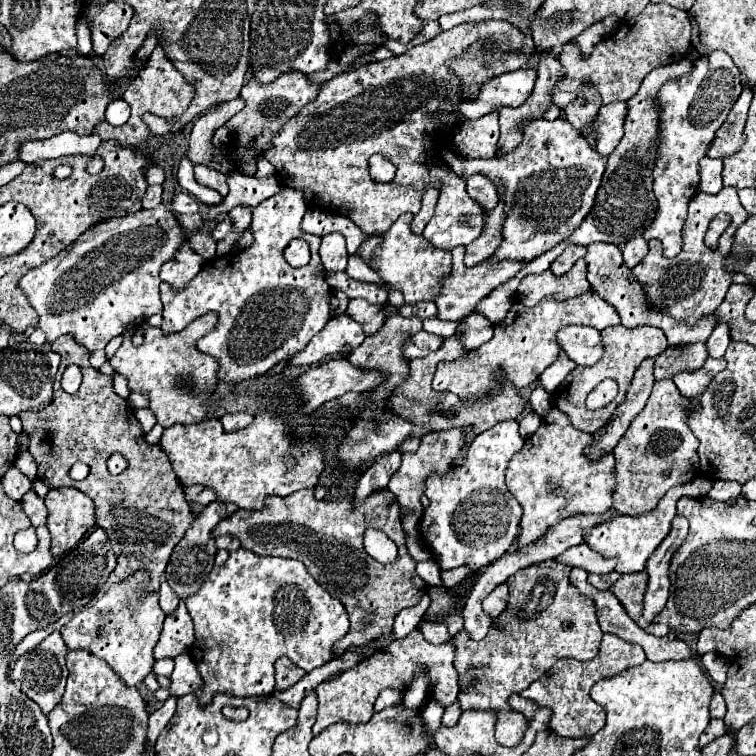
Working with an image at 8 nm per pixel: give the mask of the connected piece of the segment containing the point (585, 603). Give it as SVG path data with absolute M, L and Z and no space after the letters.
M548 559L516 571L506 583L510 587L510 607L500 615L498 625L490 627L482 641L472 641L466 631L460 631L452 643L456 647L454 667L460 677L458 701L462 711L468 709L496 709L498 743L514 747L520 743L528 721L514 713L506 701L512 693L524 691L532 681L540 679L556 663L556 659L572 657L580 661L598 655L602 629L596 619L596 605L592 597L582 595L568 579L572 567L558 559Z

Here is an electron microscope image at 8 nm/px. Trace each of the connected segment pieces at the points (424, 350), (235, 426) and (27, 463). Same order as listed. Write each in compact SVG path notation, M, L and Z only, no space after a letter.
M418 331L416 335L412 335L412 339L408 339L408 343L404 343L404 359L410 361L416 357L426 357L428 353L432 353L440 347L440 341L444 341L444 339L438 335Z
M234 413L234 415L224 415L220 421L226 431L238 431L238 429L244 429L246 425L250 425L252 419L254 417L250 413Z
M24 451L18 455L14 465L24 475L37 475L37 465L29 451Z

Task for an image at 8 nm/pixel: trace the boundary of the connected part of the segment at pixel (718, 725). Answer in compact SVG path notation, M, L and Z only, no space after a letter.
M710 719L708 727L706 727L706 729L702 731L702 735L700 735L700 747L704 747L706 743L714 741L716 737L720 737L720 735L724 735L724 733L726 733L724 721L722 721L722 719Z

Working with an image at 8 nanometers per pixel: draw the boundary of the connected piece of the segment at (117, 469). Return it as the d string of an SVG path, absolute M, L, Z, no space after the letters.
M114 453L114 455L108 459L108 469L110 469L110 473L122 473L122 471L126 471L126 467L128 467L128 461L126 461L120 453Z

